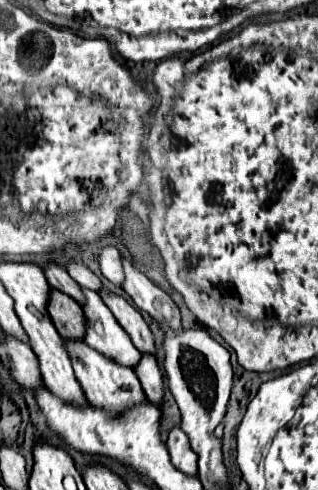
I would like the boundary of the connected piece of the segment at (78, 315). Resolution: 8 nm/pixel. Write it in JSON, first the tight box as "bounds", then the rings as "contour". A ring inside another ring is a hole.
{"bounds":[47,290,85,340],"contour":[[[51,290],[47,310],[49,310],[49,316],[51,316],[57,332],[65,340],[83,340],[85,338],[83,308],[79,304],[75,304],[75,300],[63,296],[63,292]]]}

